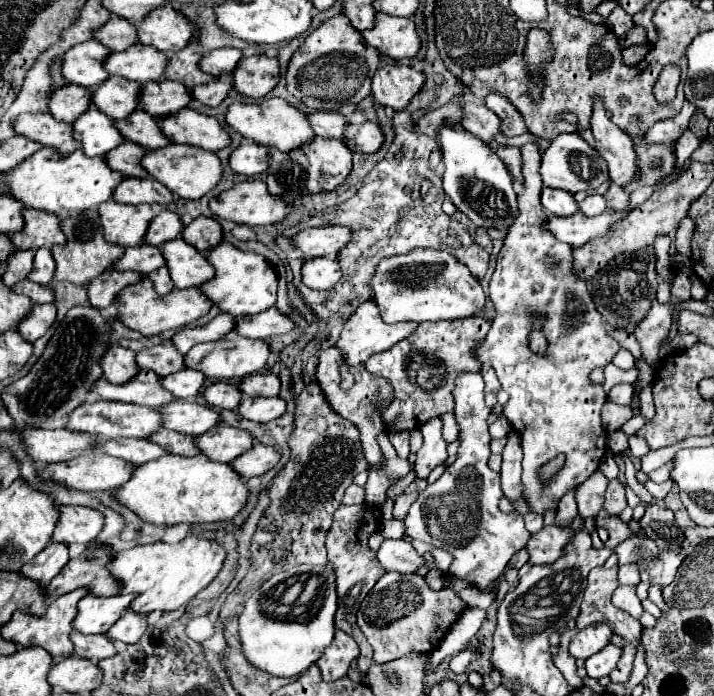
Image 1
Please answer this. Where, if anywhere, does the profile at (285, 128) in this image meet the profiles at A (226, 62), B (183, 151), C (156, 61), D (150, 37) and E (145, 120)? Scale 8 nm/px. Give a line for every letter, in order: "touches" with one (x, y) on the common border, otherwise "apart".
A: apart
B: apart
C: apart
D: apart
E: apart

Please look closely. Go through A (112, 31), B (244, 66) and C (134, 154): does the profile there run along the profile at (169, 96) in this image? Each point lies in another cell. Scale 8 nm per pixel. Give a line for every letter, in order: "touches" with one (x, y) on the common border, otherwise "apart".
A: apart
B: apart
C: apart

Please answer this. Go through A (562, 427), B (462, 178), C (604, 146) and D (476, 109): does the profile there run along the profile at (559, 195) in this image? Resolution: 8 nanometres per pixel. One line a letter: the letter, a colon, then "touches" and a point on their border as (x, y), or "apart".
A: touches (542, 203)
B: apart
C: apart
D: apart

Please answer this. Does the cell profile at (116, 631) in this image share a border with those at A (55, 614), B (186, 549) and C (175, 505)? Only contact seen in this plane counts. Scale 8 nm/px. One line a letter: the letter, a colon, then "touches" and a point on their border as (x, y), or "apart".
A: apart
B: touches (137, 612)
C: apart

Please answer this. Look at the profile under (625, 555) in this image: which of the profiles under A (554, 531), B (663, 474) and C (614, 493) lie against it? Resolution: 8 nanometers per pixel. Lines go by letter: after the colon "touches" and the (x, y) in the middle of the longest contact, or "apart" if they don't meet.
A: apart
B: apart
C: apart

